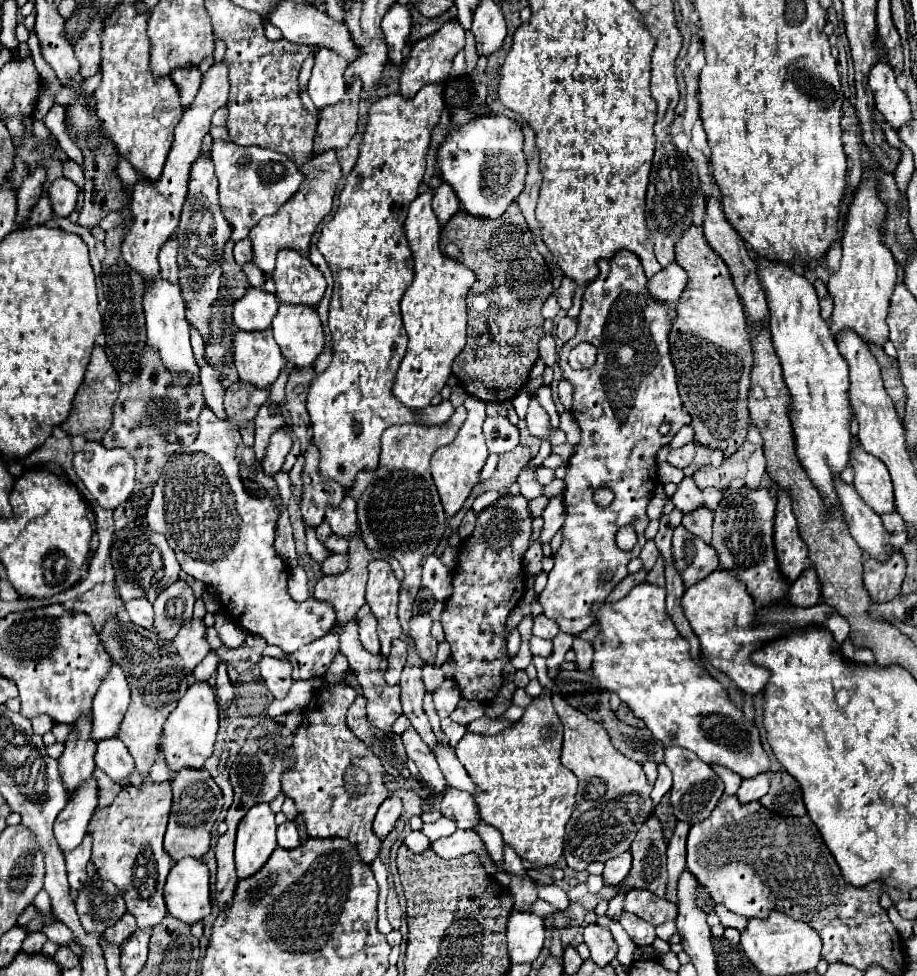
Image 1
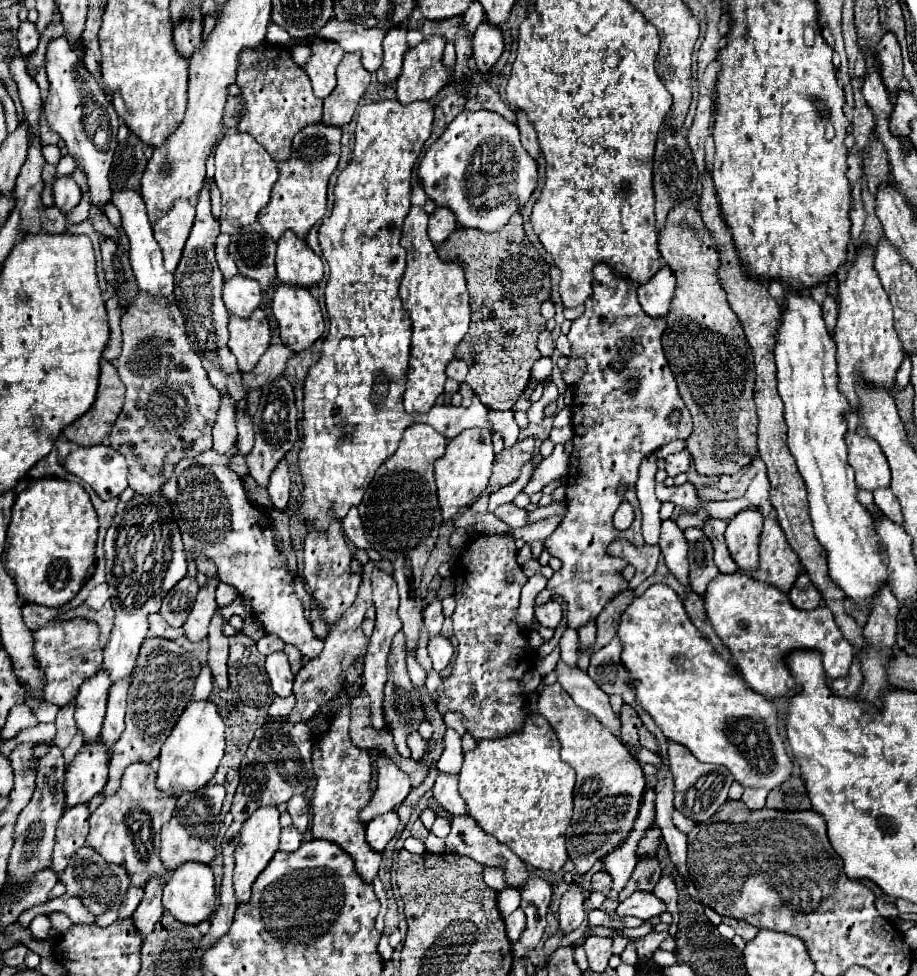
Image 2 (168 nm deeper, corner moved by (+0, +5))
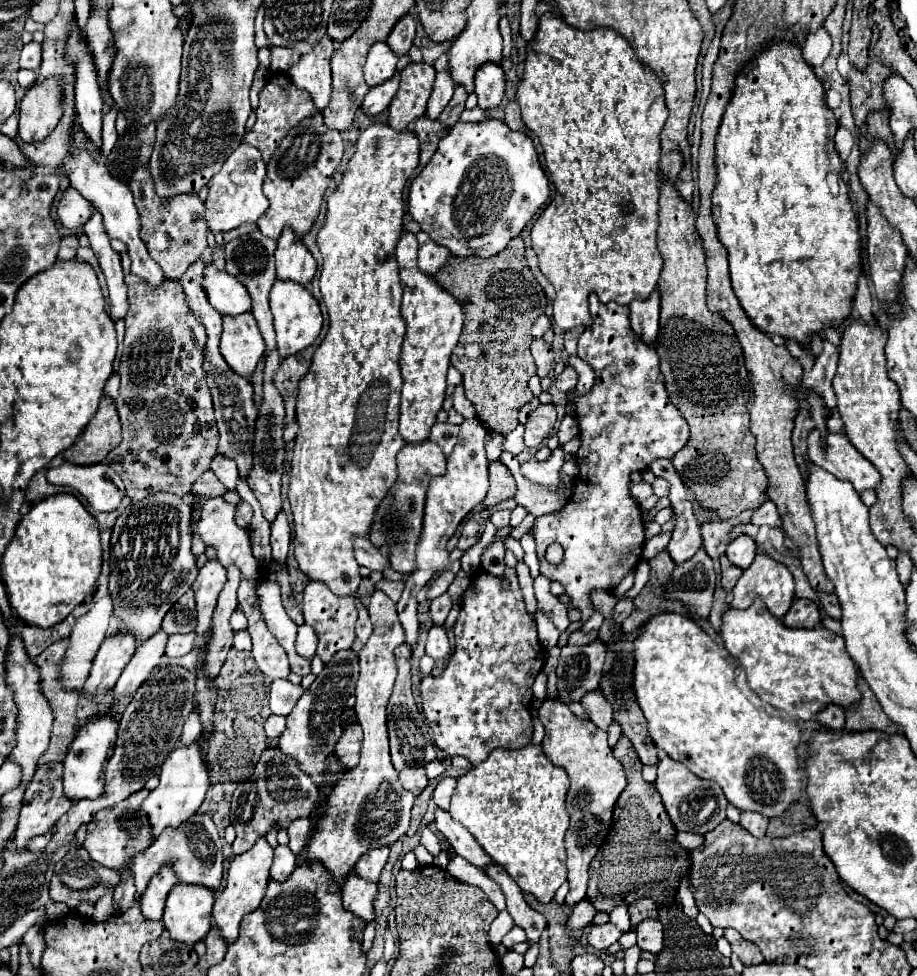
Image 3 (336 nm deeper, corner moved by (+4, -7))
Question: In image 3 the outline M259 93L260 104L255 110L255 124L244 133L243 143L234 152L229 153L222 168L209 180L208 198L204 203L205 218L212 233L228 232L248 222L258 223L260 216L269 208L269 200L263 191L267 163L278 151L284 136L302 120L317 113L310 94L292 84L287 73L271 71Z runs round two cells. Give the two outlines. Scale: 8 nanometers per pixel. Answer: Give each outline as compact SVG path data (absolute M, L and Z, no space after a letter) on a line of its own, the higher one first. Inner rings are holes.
M271 71L266 78L266 84L259 92L258 108L256 108L256 122L250 130L244 133L243 144L253 146L261 152L264 163L268 163L272 156L278 151L280 141L289 134L292 128L300 124L302 120L316 115L317 108L314 107L312 98L307 90L292 84L287 73Z
M240 144L234 152L229 153L228 158L224 161L222 168L217 174L212 176L208 183L208 198L205 200L205 218L208 229L212 233L228 232L242 224L257 224L260 216L267 212L269 200L264 195L263 183L267 174L267 163L263 162L261 152L248 144Z

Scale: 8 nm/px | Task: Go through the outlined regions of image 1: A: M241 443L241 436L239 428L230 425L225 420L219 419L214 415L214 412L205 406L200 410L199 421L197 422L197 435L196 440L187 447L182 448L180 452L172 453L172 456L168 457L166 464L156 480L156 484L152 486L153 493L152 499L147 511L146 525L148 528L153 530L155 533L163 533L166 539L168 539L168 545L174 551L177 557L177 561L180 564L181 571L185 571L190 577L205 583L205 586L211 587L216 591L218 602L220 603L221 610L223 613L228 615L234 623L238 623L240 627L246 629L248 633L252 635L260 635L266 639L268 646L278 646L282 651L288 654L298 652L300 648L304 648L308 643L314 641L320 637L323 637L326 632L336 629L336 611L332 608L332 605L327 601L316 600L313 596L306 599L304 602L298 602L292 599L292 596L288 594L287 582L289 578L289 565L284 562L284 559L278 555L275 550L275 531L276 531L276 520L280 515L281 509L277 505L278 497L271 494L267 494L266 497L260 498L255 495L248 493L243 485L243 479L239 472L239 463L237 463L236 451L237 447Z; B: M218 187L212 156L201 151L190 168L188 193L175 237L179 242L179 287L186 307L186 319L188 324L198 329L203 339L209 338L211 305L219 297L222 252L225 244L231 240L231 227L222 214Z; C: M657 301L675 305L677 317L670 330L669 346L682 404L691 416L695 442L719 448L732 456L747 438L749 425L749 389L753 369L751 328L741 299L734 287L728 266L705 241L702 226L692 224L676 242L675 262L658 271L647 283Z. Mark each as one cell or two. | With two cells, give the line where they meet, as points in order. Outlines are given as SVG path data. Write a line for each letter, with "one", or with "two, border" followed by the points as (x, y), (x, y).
A: one
B: one
C: two, border (675, 262), (687, 275), (687, 283), (676, 304)

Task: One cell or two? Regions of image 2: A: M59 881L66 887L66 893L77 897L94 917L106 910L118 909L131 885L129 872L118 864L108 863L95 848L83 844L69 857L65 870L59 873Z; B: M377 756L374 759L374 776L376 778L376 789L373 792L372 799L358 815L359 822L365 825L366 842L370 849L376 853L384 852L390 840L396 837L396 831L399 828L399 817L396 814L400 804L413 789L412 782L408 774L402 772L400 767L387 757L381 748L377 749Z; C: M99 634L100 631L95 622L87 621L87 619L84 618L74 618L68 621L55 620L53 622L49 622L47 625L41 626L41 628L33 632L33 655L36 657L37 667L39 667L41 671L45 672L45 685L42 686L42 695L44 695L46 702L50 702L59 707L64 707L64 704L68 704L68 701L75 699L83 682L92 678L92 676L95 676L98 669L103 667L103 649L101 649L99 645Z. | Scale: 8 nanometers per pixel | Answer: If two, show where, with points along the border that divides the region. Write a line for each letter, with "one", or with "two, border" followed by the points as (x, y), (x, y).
A: one
B: two, border (395, 811), (387, 811), (378, 815), (365, 825)
C: one

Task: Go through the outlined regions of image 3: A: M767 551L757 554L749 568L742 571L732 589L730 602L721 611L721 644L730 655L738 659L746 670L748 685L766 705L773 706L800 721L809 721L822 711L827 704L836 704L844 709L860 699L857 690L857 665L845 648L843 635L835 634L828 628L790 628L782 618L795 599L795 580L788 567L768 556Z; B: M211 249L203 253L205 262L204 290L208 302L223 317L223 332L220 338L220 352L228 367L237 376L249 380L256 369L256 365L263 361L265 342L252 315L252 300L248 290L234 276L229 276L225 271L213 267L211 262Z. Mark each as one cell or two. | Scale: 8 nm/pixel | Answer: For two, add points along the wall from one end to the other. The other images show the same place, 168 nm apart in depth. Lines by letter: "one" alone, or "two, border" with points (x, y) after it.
A: two, border (728, 603), (744, 608), (758, 596), (773, 615), (781, 618)
B: two, border (251, 311), (237, 315), (223, 317)

